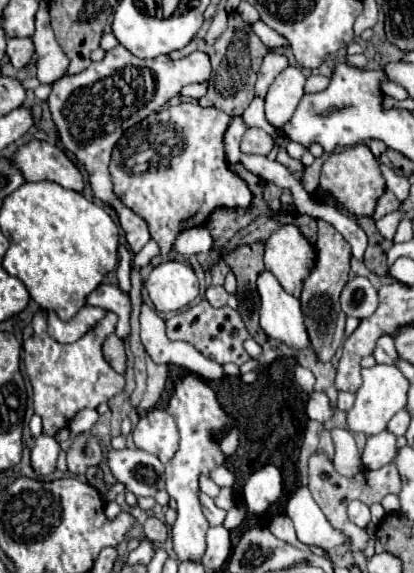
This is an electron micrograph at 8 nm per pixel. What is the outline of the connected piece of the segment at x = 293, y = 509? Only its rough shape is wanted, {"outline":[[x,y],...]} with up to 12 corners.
{"outline":[[299,485],[287,503],[299,541],[323,549],[347,537]]}

